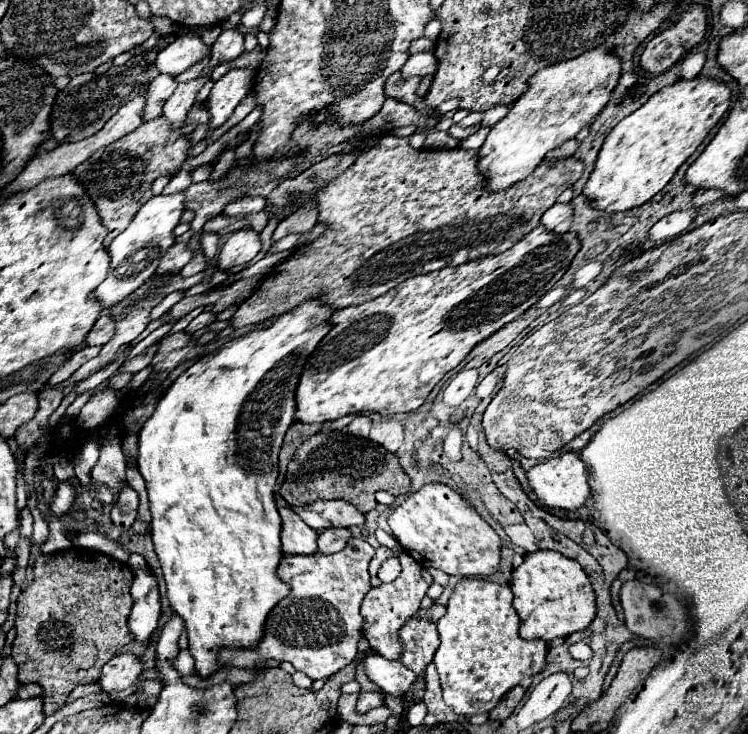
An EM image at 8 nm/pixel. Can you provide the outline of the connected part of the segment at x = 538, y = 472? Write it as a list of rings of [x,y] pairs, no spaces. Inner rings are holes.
[[[564,451],[558,457],[552,457],[544,463],[534,465],[528,473],[526,473],[530,487],[534,489],[534,493],[538,495],[538,499],[546,505],[546,507],[558,507],[558,509],[568,509],[574,511],[578,507],[584,505],[586,497],[590,495],[590,487],[588,487],[588,471],[586,465],[582,463],[580,455],[576,451]]]

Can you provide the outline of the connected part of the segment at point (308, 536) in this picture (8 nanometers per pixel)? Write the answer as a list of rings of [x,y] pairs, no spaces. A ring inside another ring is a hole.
[[[280,507],[278,513],[282,517],[282,531],[280,531],[282,553],[286,555],[316,553],[318,533],[312,527],[308,527],[290,507]]]

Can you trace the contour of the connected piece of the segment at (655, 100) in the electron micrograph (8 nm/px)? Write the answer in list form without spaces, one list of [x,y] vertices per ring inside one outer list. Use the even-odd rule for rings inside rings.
[[[710,77],[678,79],[654,93],[638,111],[620,121],[606,137],[596,167],[584,187],[590,203],[604,211],[626,211],[652,199],[678,167],[700,147],[712,127],[730,109],[732,91]]]

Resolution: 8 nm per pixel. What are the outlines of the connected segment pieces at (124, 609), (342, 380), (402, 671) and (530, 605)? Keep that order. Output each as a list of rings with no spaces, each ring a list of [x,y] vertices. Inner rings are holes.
[[[82,547],[40,555],[34,561],[34,581],[16,601],[16,637],[12,643],[12,657],[18,665],[18,683],[38,683],[42,687],[46,715],[58,711],[76,685],[96,683],[100,667],[132,641],[126,629],[126,617],[132,609],[132,579],[134,573],[126,563]]]
[[[540,225],[502,255],[488,255],[486,259],[474,259],[458,267],[416,275],[372,301],[336,311],[332,317],[334,329],[310,355],[302,371],[296,391],[296,421],[324,423],[350,413],[378,411],[390,415],[418,409],[436,383],[448,371],[458,367],[480,341],[526,313],[542,295],[546,295],[568,271],[578,251],[580,239],[576,233],[560,235]]]
[[[368,653],[364,657],[364,669],[368,679],[394,699],[404,697],[416,679],[416,673],[404,667],[400,661],[388,661],[376,653]]]
[[[558,551],[526,553],[522,565],[512,571],[510,589],[514,593],[514,609],[520,617],[520,635],[524,639],[552,641],[586,629],[596,615],[594,591],[584,569]]]

